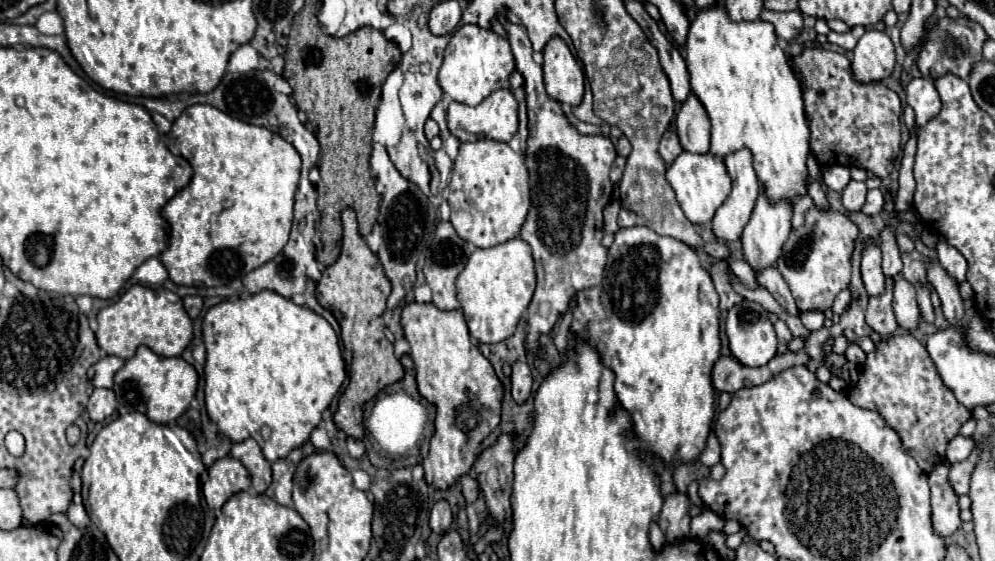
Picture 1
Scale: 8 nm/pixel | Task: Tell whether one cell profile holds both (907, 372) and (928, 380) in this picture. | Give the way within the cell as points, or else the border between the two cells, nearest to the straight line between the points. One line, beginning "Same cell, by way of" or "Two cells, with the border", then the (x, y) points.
Same cell, by way of (929, 375)

